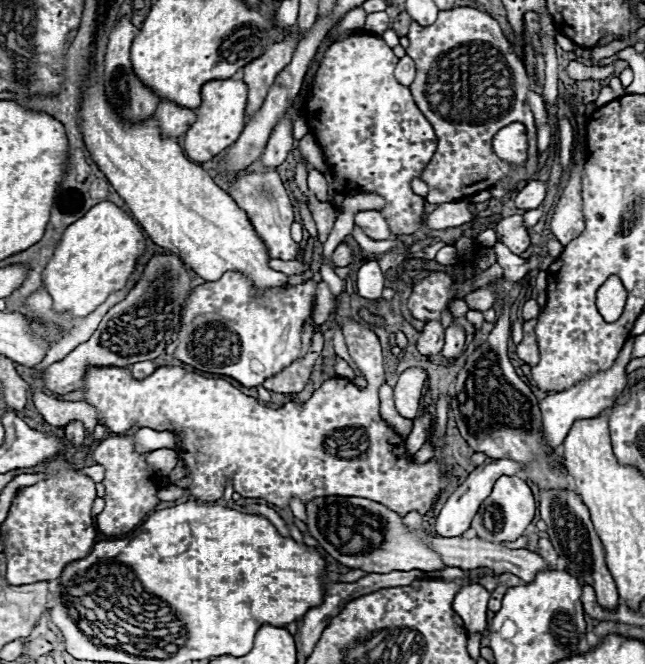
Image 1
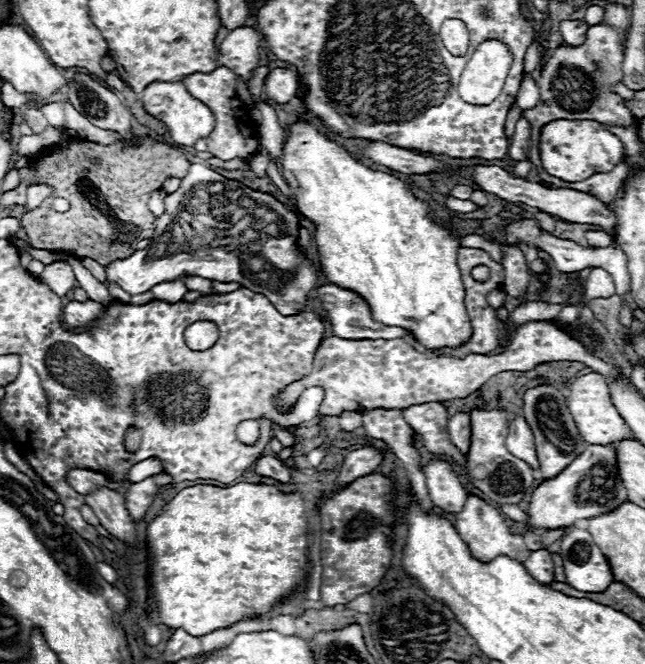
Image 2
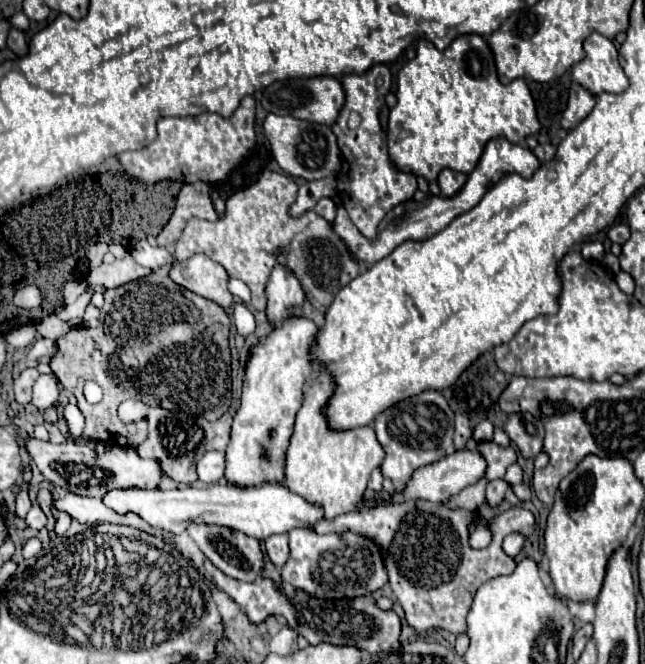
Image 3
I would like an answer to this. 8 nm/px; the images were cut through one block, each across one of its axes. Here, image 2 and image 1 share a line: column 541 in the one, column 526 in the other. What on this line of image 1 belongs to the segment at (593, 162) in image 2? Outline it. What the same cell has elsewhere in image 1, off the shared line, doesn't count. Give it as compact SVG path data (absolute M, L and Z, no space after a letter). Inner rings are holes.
M518 122L504 126L496 136L494 136L494 152L514 164L514 166L524 166L528 158L528 142L526 142L526 128Z

